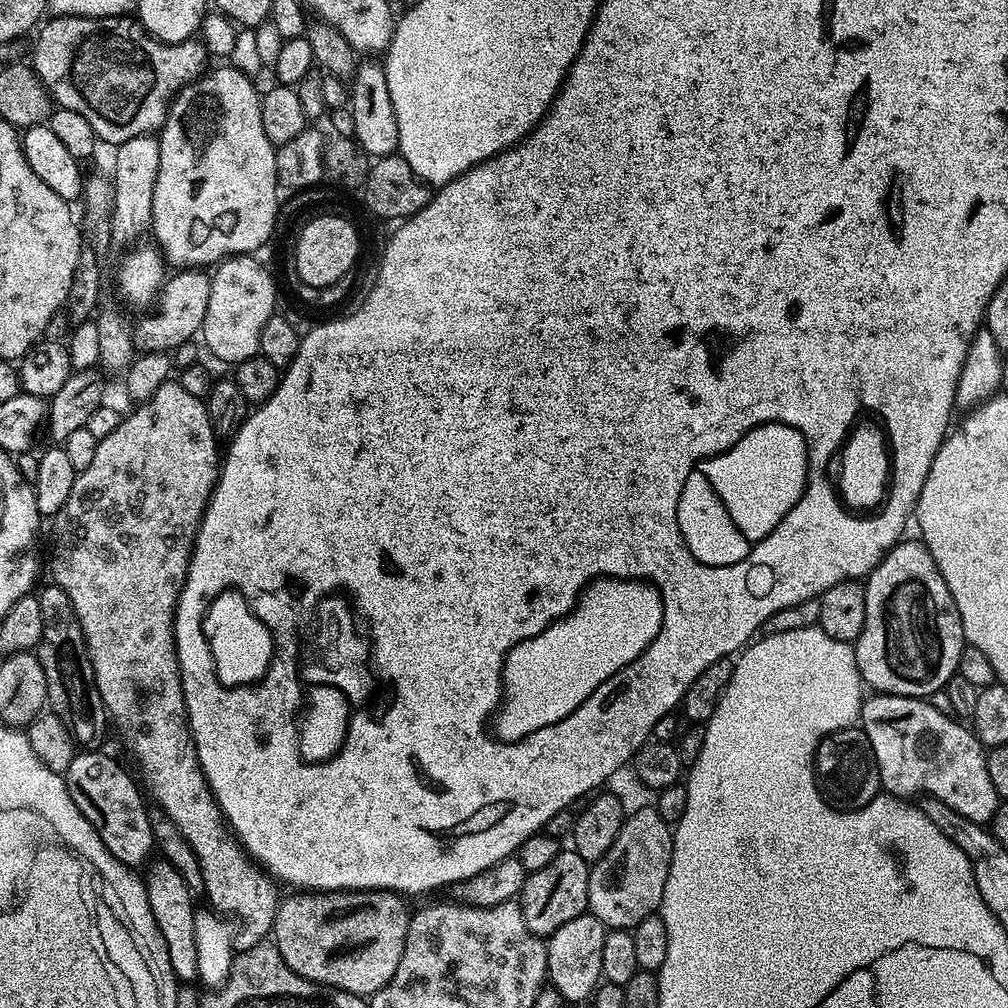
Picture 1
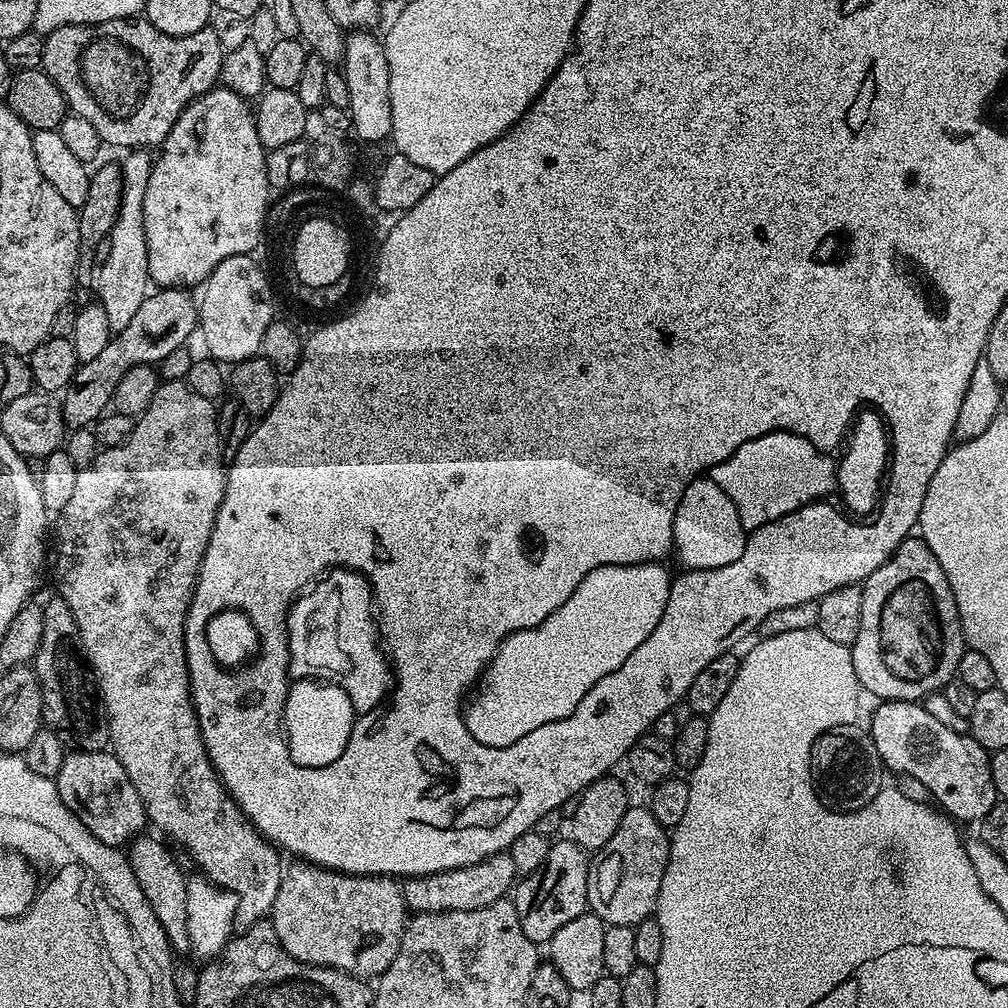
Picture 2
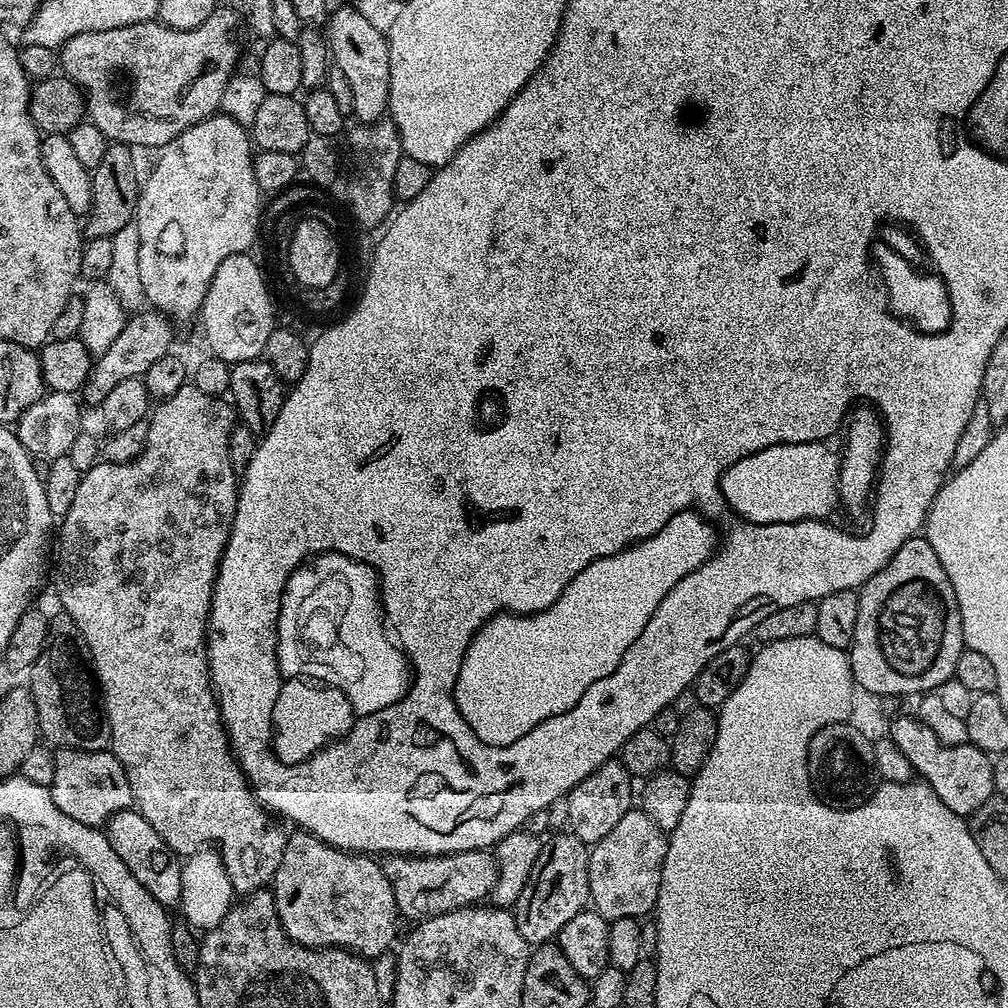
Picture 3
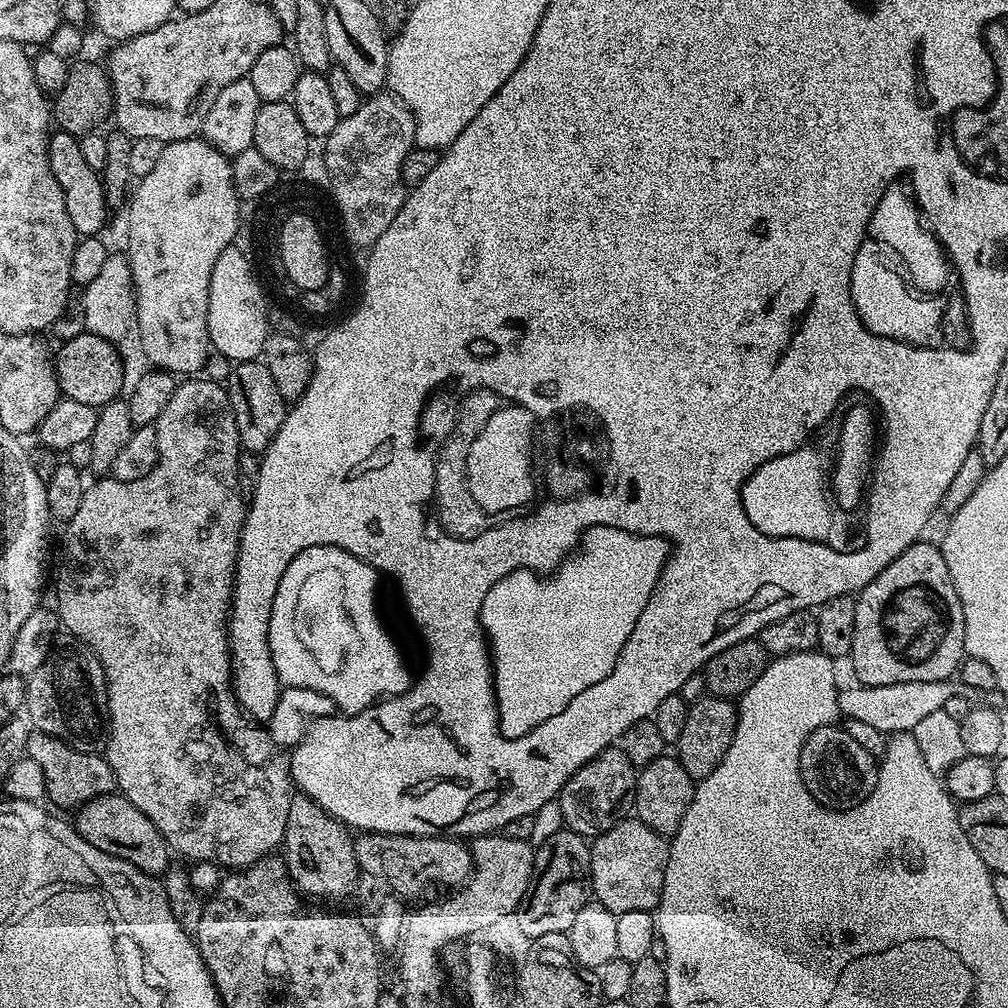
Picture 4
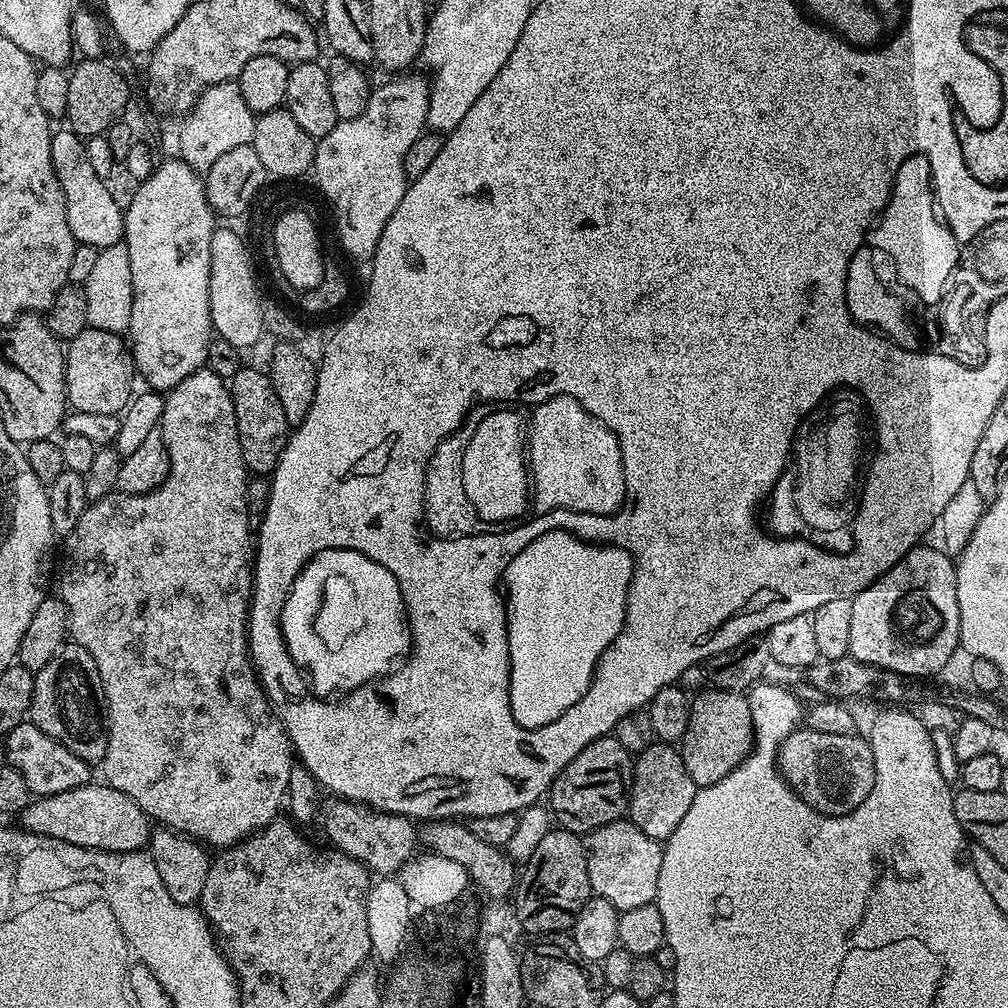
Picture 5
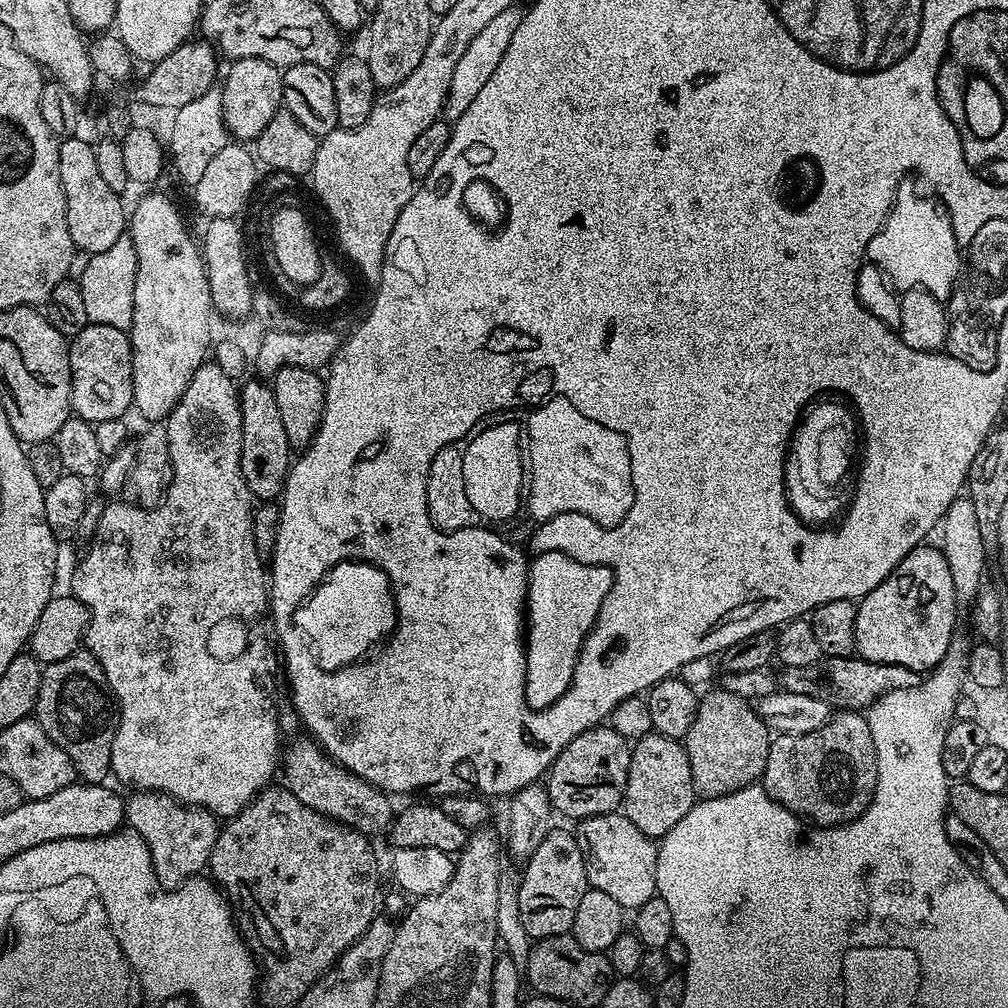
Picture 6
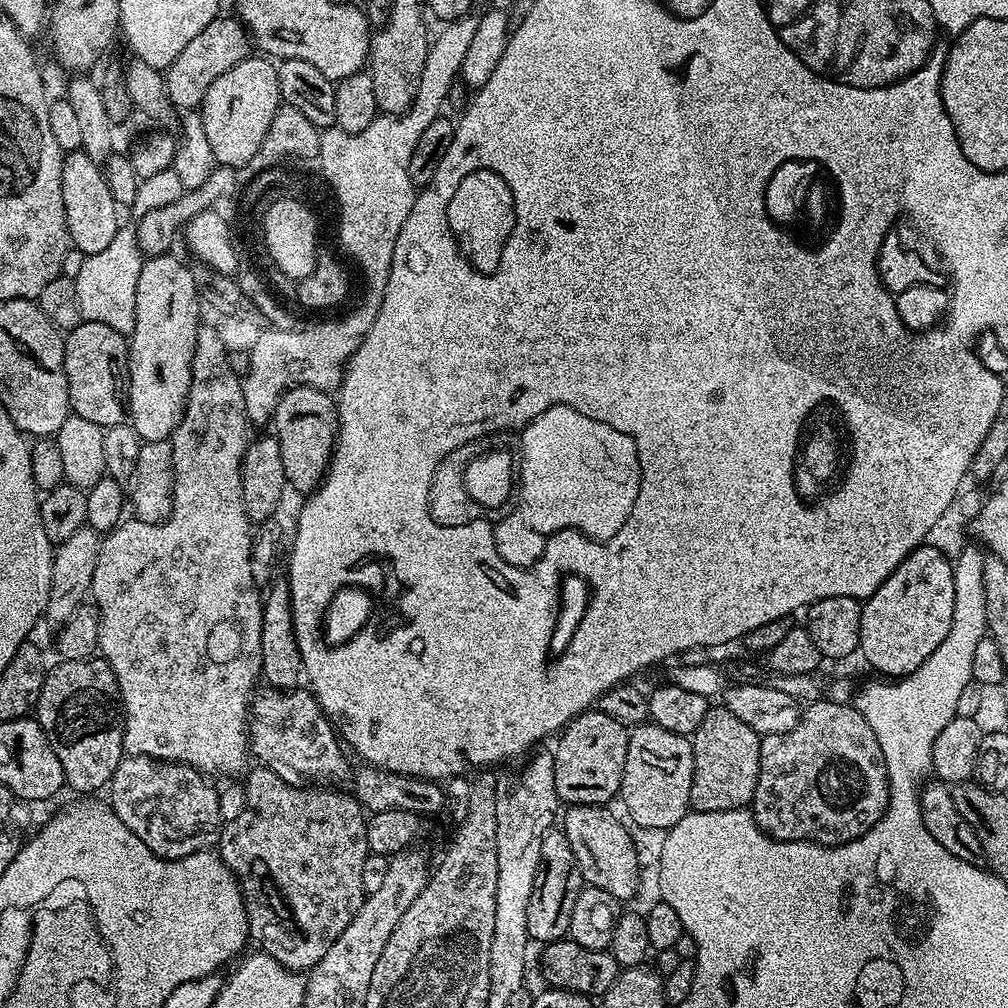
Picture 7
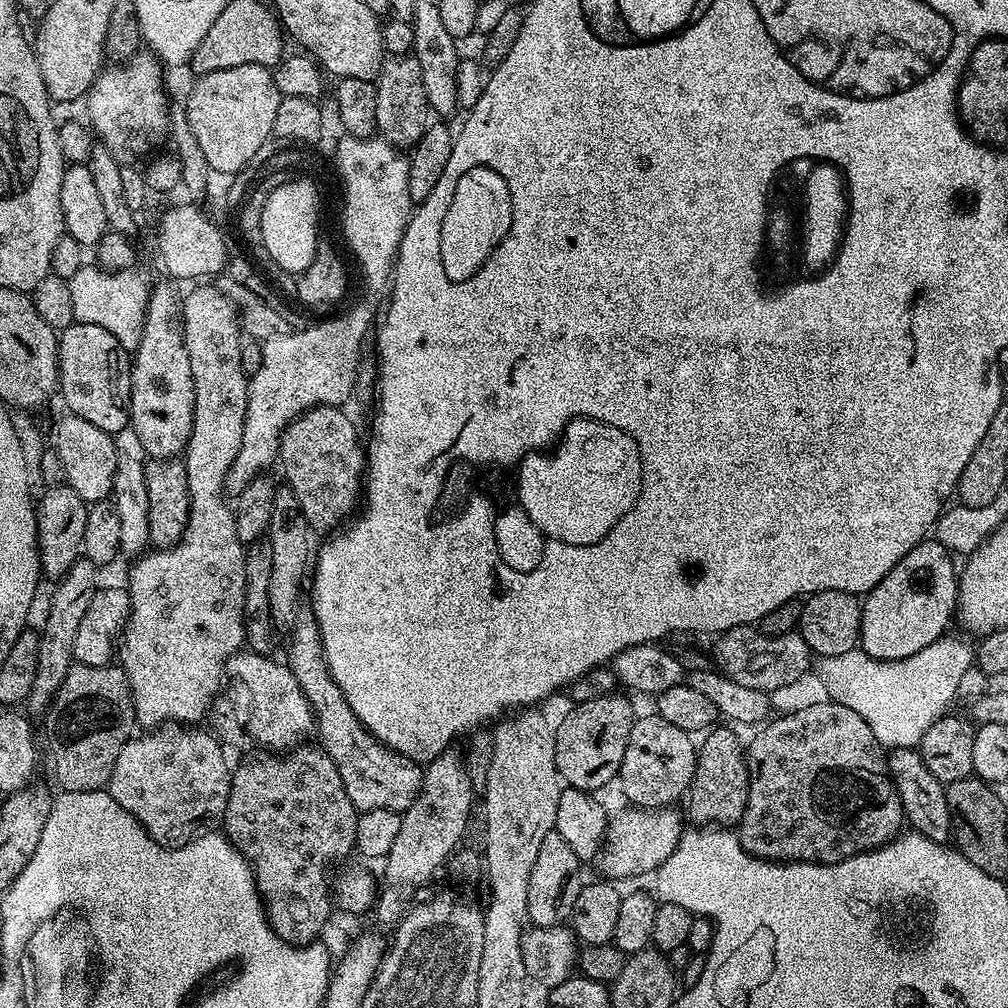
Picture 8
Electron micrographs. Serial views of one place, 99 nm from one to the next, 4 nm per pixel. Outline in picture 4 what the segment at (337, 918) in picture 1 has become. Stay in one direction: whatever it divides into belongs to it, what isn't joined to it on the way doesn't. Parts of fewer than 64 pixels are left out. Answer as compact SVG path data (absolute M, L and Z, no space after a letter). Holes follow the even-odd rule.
M295 793L286 818L282 856L297 891L305 897L340 900L348 897L360 879L354 840L339 820L325 814L320 806L304 793Z

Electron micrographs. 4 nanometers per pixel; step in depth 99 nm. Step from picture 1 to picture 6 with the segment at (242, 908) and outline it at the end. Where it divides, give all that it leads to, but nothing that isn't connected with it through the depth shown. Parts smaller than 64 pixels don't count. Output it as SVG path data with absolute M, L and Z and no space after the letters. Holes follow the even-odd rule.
M206 362L202 366L198 366L198 370L194 370L194 378L190 378L190 386L186 386L186 390L180 395L180 401L176 403L176 409L166 418L166 425L169 434L169 450L170 458L172 459L172 479L168 484L168 490L164 495L163 503L157 505L156 508L140 508L137 505L132 505L127 502L106 503L101 521L98 522L97 532L90 540L87 541L88 549L84 552L84 557L80 560L80 565L76 568L76 573L72 576L71 595L75 596L88 608L90 623L86 633L86 648L92 653L97 662L102 666L102 670L106 674L106 682L114 697L115 703L118 705L118 719L116 721L116 733L114 734L114 746L112 747L112 767L110 769L113 777L117 776L124 784L136 783L135 786L140 790L149 792L161 792L167 796L173 796L175 800L182 804L189 805L194 808L205 808L217 818L235 818L240 815L250 801L259 796L265 788L269 787L272 775L277 775L278 761L282 756L282 737L279 730L279 720L276 717L275 702L273 700L274 690L272 690L272 660L268 657L268 636L264 633L264 624L266 628L266 617L269 615L268 610L268 585L269 577L266 575L266 568L262 565L262 557L258 554L256 543L254 542L254 534L252 533L252 513L254 511L254 497L252 491L246 486L246 478L242 478L242 466L240 465L240 455L242 454L242 410L240 409L240 393L238 391L237 381L226 378L226 374L222 374L221 368L215 362Z

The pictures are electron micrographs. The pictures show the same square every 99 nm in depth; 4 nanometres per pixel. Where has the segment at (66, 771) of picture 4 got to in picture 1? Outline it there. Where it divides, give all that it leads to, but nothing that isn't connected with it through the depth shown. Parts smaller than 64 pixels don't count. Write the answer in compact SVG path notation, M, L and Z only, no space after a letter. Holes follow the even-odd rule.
M80 750L63 777L68 784L70 798L74 798L74 806L78 806L78 810L86 814L90 826L98 830L108 853L133 870L139 869L139 864L147 865L148 855L154 852L152 827L148 808L131 774L104 750Z

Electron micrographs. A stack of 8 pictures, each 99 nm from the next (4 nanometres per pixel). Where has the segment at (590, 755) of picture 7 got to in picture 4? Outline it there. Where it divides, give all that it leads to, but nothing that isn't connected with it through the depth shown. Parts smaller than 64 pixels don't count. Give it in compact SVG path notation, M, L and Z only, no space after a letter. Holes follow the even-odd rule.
M620 746L608 748L586 762L586 766L579 768L560 791L558 805L560 804L560 816L564 819L563 827L585 838L601 836L613 828L619 820L629 815L633 807L637 775L638 768Z

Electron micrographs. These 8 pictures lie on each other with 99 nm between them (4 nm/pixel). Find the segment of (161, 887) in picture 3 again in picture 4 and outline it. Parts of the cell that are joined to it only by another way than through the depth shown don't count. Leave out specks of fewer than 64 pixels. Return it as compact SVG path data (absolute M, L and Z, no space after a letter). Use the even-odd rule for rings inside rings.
M109 794L94 798L89 804L80 805L75 816L74 827L86 842L90 842L90 846L98 846L98 850L114 854L114 858L122 858L151 876L159 877L168 871L168 843L162 838L158 826L154 826L154 822L150 822L150 818L146 818L146 814L124 796Z

